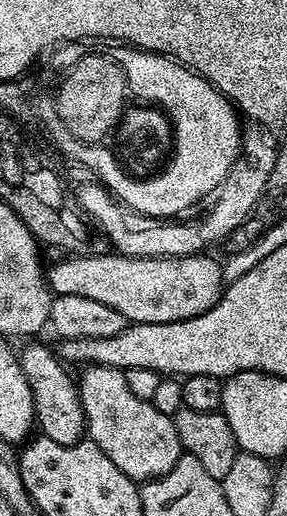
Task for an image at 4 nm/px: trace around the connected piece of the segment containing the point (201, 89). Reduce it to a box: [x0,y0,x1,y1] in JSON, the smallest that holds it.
[63,44,241,220]

